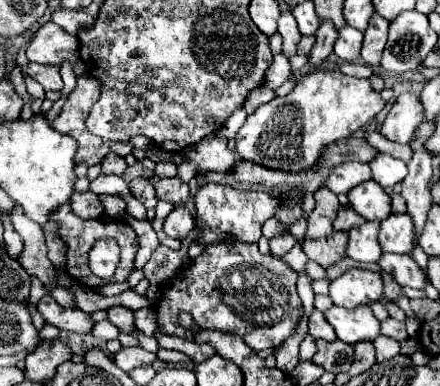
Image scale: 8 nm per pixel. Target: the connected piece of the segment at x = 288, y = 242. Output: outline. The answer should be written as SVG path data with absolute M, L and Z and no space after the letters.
M284 232L284 234L274 236L270 240L270 250L272 250L274 256L284 256L284 254L288 254L294 248L294 244L296 244L296 240L288 232Z

